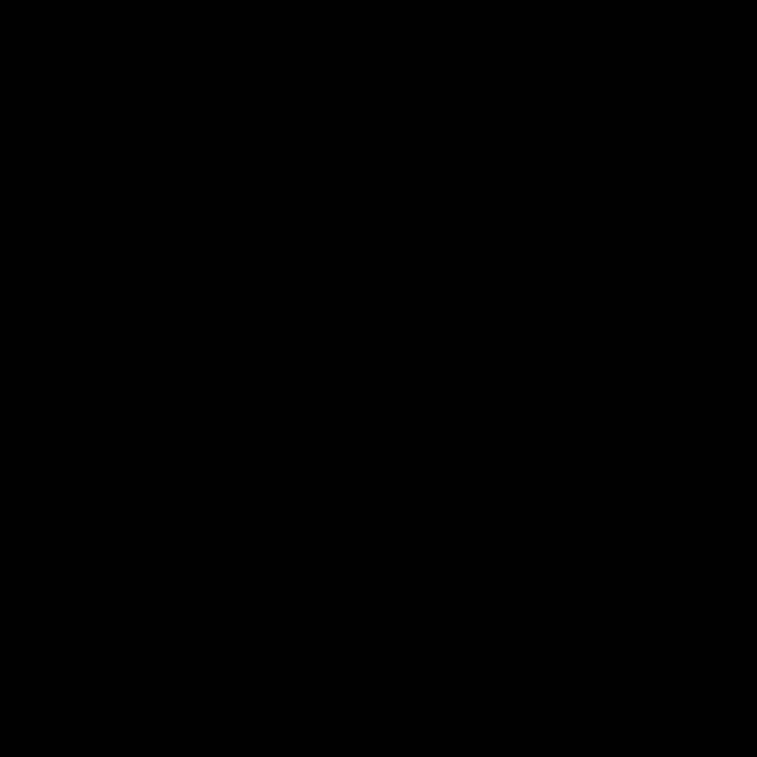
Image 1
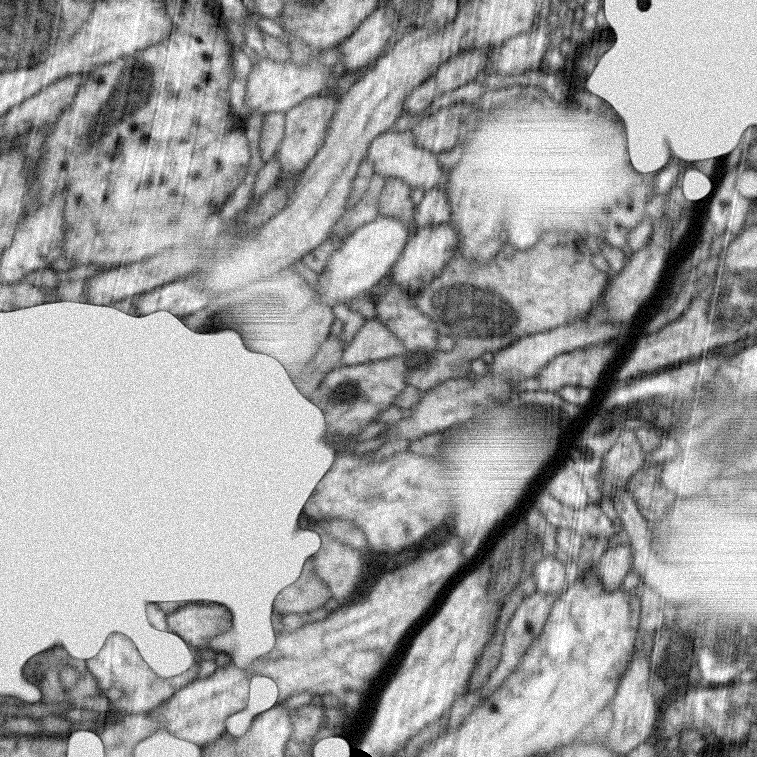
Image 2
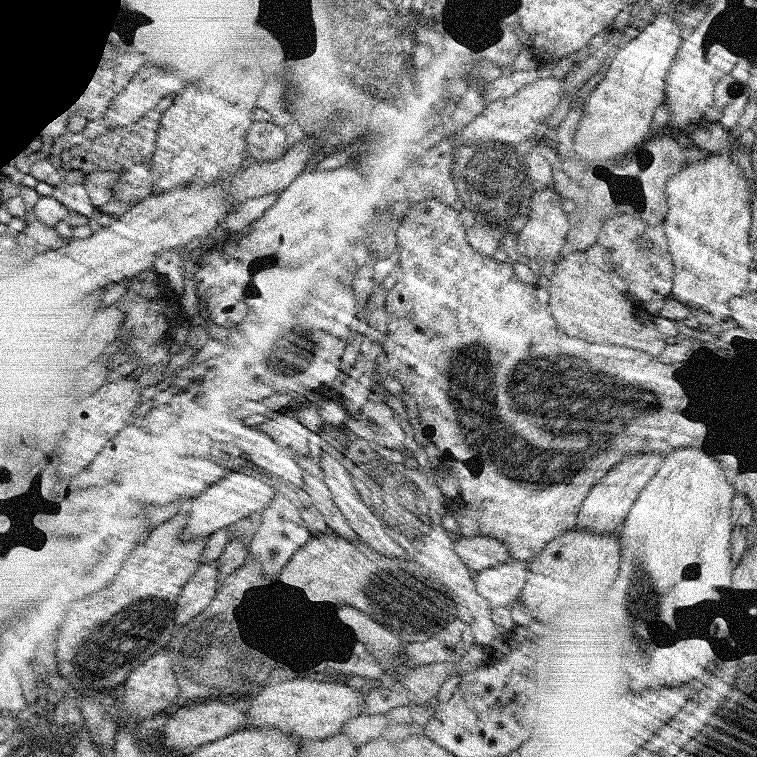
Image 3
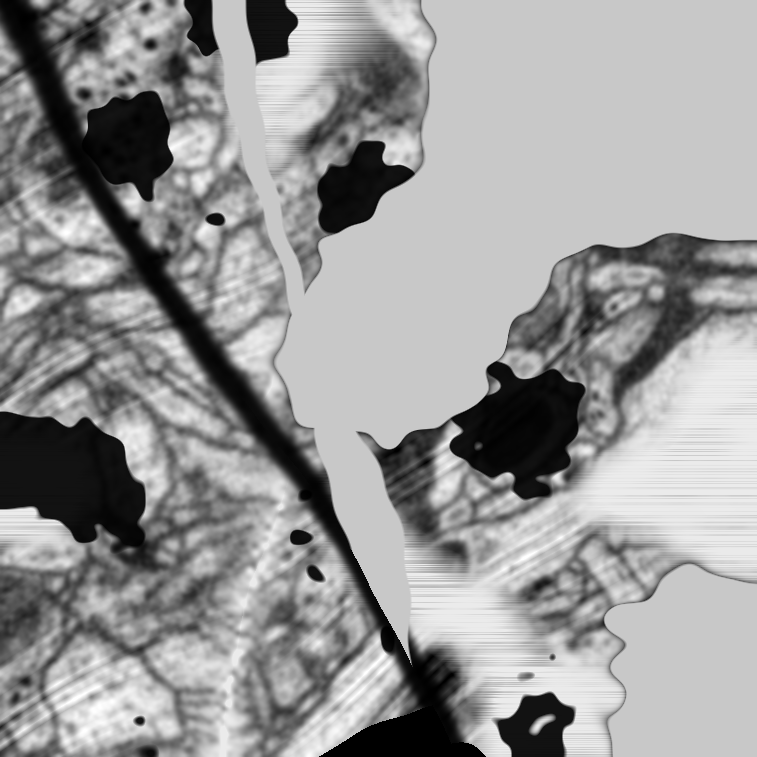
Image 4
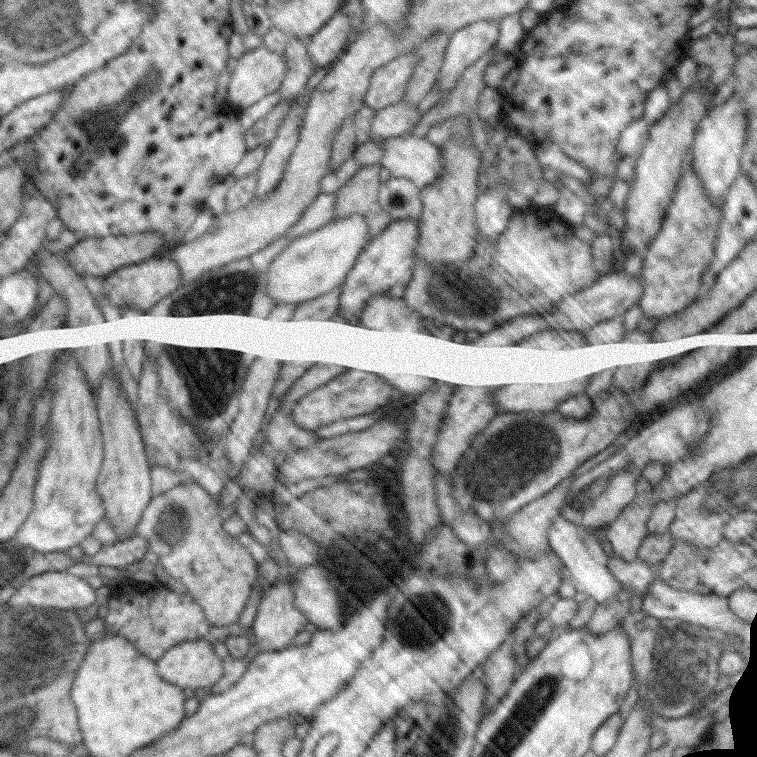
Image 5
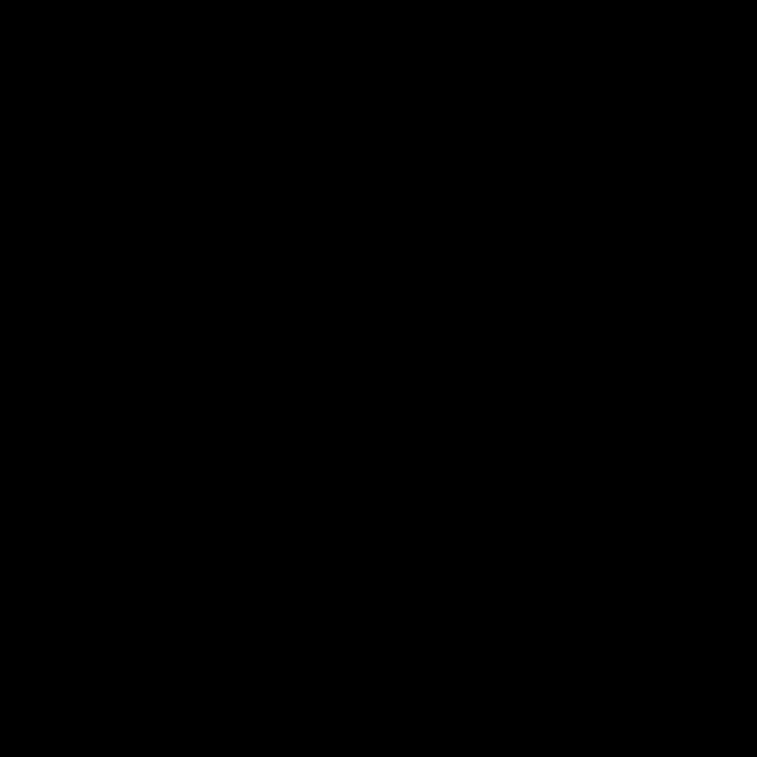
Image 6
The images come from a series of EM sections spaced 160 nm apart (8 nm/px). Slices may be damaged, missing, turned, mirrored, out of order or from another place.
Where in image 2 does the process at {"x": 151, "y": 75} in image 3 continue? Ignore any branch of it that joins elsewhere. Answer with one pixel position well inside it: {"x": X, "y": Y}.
{"x": 634, "y": 708}

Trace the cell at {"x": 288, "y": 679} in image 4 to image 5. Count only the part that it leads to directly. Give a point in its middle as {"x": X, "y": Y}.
{"x": 268, "y": 739}

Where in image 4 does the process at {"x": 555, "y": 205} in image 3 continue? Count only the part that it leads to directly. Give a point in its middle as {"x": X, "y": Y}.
{"x": 320, "y": 587}

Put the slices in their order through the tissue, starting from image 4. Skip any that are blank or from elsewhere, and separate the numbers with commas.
4, 5, 2, 3

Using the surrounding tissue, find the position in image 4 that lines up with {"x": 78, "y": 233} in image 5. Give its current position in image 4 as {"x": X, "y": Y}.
{"x": 81, "y": 244}

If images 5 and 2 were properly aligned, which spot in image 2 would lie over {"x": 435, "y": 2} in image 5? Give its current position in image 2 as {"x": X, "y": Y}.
{"x": 469, "y": 16}

